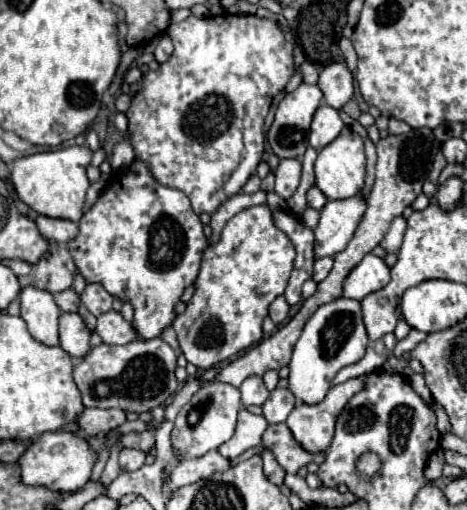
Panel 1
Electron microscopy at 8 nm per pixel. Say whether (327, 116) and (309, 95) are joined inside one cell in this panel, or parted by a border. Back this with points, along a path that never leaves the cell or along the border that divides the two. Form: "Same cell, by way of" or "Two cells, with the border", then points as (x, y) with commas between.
Two cells, with the border (309, 146), (309, 129), (311, 128), (311, 123), (313, 122), (315, 111), (317, 111), (317, 109), (323, 103)

